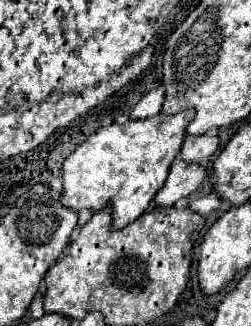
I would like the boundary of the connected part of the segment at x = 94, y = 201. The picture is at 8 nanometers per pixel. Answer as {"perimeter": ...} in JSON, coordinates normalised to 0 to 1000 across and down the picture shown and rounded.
{"perimeter":[[[737,337],[689,356],[625,350],[586,368],[514,368],[482,387],[442,380],[426,393],[394,393],[251,497],[243,626],[307,650],[394,650],[442,632],[450,706],[522,687],[594,638],[610,601],[649,571],[769,356],[769,337]]]}

